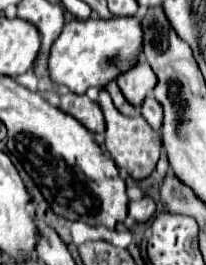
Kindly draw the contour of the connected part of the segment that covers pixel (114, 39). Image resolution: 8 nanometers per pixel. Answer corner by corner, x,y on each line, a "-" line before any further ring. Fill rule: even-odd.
132,16
132,18
110,18
110,20
90,18
86,22
84,20
72,20
64,26
62,34
52,44
52,50
50,50
50,76
54,76
54,82
66,86
74,94
84,94
90,86
100,88
100,86
116,80
120,74
128,72
136,64
140,64
140,60
142,60
142,42
144,42
142,24
140,24
140,18
136,18
136,16

